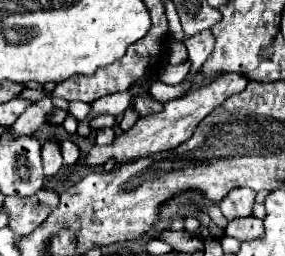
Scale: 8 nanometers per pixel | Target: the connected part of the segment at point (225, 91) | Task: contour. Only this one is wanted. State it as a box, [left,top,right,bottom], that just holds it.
[87,73,247,167]

